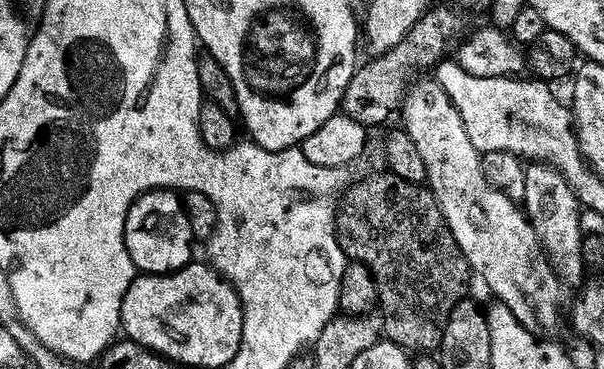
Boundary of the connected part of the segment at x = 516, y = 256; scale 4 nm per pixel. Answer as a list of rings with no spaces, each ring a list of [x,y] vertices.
[[[415,81],[401,105],[400,118],[406,121],[405,134],[411,138],[420,158],[424,160],[428,189],[440,204],[444,220],[448,220],[448,228],[452,228],[452,236],[456,236],[456,244],[460,244],[460,252],[464,252],[471,271],[486,281],[487,288],[498,297],[495,299],[507,306],[522,326],[543,335],[556,333],[562,322],[563,282],[550,266],[546,250],[538,239],[536,228],[526,217],[525,209],[515,199],[495,188],[484,176],[482,154],[475,142],[475,135],[468,129],[468,122],[460,118],[449,93],[434,82]]]

